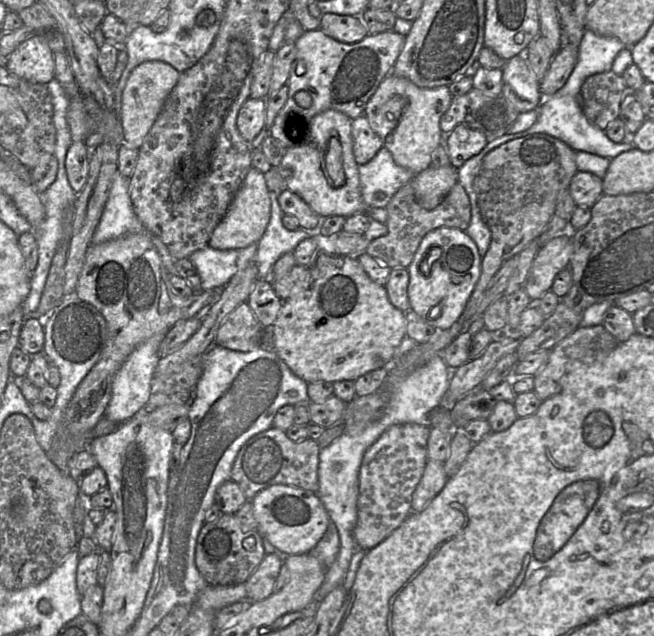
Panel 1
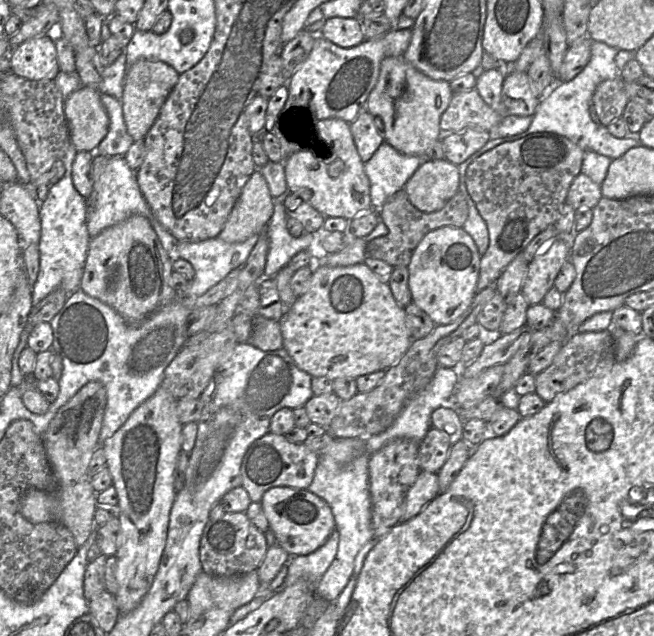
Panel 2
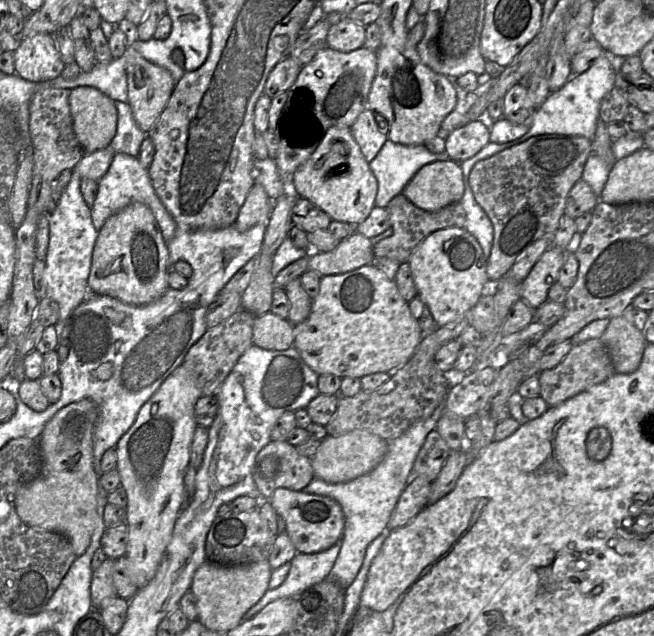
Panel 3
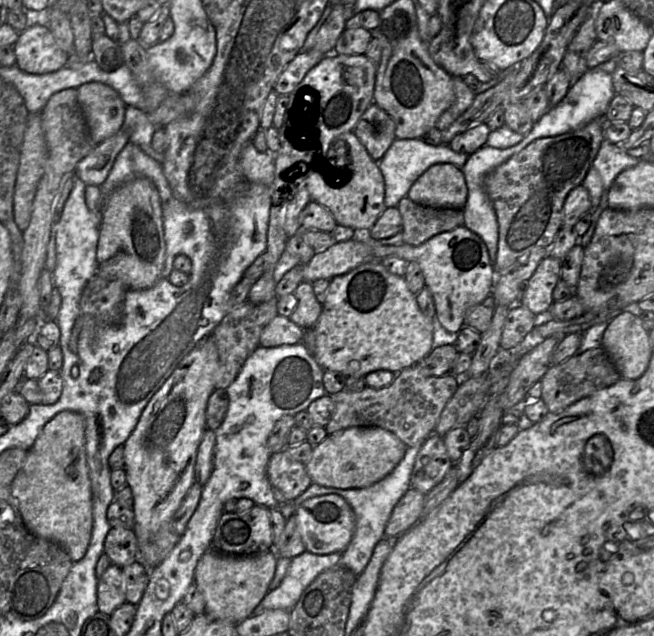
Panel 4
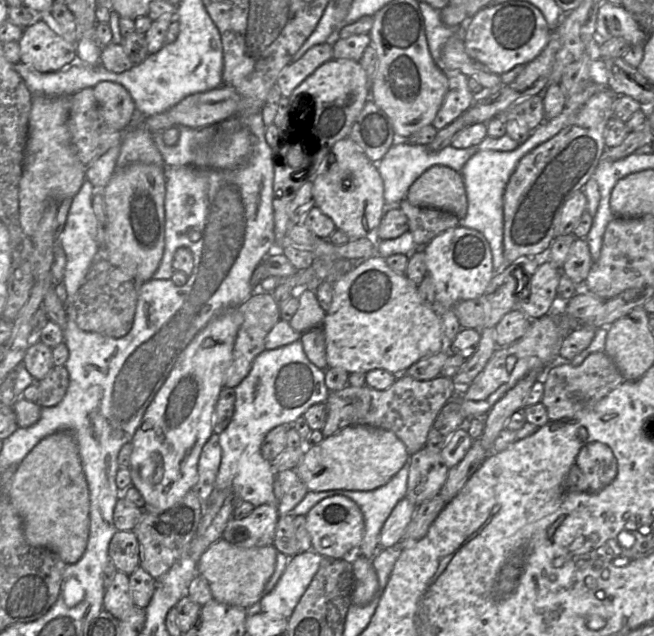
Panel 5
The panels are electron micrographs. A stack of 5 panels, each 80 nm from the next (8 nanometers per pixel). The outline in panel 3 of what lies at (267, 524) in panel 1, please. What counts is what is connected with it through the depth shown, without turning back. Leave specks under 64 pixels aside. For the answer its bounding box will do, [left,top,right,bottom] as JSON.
[269,488,345,554]

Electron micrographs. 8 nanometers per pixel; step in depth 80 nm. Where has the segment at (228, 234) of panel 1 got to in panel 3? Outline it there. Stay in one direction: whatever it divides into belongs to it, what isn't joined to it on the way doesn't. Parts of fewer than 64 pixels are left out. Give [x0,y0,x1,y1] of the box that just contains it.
[234,183,275,232]

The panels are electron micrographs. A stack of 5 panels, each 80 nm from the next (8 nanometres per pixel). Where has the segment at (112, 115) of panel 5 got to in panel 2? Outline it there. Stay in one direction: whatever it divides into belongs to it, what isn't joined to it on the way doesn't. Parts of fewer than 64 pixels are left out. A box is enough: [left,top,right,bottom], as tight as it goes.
[64,85,109,153]

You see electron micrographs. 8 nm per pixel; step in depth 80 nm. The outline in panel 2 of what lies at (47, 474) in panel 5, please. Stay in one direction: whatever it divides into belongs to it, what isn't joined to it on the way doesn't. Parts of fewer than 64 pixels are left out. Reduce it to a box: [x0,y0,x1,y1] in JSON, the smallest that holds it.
[20,382,107,548]

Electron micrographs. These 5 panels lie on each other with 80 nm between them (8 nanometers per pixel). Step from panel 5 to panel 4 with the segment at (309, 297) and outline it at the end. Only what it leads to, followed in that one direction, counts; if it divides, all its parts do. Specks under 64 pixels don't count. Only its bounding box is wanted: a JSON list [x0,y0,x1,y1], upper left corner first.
[289,281,322,329]

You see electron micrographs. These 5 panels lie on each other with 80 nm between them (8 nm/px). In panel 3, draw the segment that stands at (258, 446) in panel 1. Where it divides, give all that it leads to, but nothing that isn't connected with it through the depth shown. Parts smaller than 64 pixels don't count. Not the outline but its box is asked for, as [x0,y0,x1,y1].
[252,440,314,501]

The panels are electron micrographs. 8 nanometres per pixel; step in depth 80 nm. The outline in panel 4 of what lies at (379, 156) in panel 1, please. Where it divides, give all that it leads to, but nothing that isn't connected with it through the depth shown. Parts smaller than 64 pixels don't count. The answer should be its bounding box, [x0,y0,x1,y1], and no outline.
[378,139,470,208]

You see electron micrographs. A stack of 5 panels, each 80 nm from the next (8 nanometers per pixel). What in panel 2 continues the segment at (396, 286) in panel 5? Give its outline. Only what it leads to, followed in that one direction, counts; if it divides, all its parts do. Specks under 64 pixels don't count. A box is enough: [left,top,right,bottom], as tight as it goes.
[280,263,413,379]

